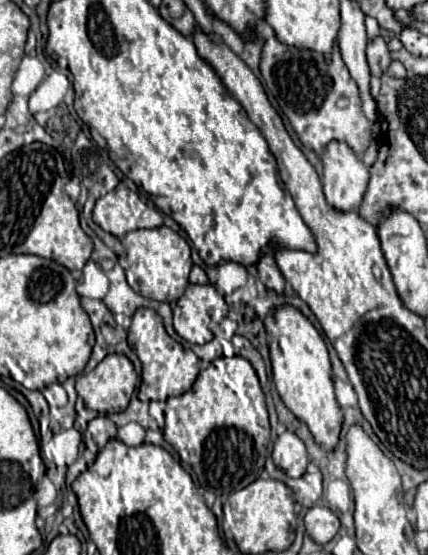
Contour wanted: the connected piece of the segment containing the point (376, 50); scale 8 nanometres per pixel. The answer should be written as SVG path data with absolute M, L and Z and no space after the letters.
M376 36L374 40L368 42L366 58L368 58L368 66L370 66L372 74L382 76L386 72L386 68L390 64L390 50L388 50L388 44L382 36Z

